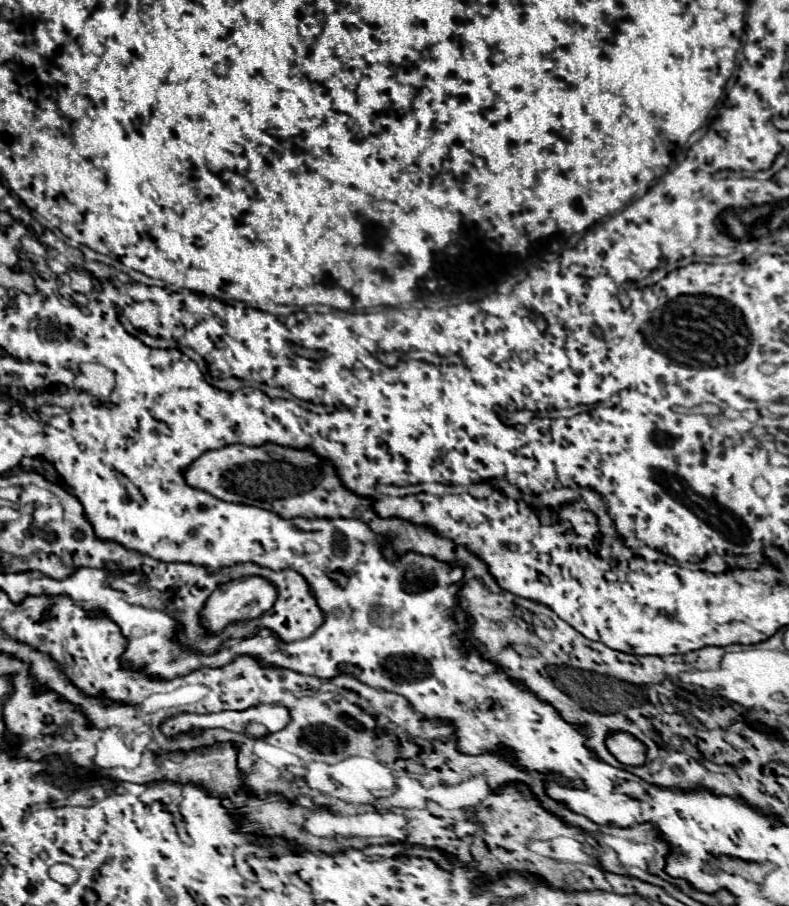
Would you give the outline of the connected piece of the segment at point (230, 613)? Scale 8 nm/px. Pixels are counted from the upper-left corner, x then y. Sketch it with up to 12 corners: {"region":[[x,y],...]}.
{"region":[[263,578],[223,584],[201,624],[217,634],[263,616],[277,598]]}

